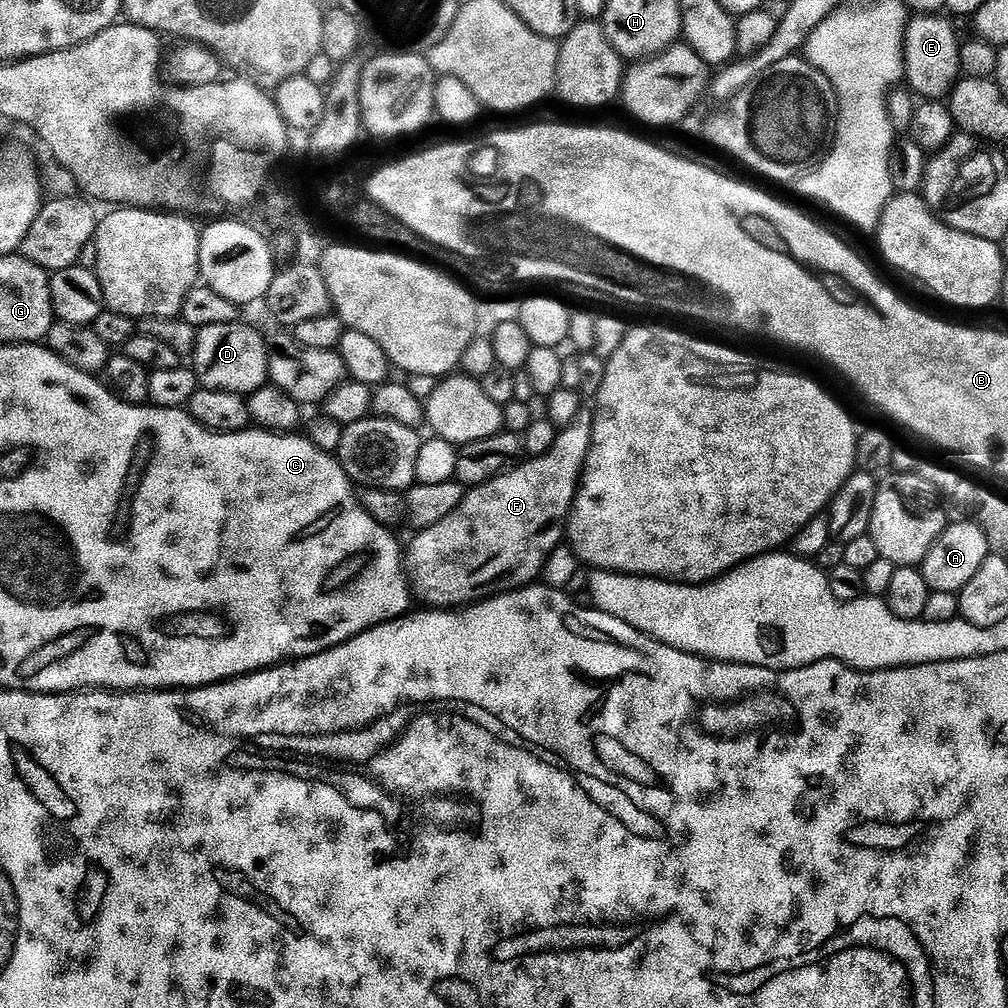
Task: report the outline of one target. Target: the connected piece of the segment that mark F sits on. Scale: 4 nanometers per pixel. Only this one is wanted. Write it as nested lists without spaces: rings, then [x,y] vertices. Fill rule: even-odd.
[[[533,419],[523,429],[522,448],[525,453],[528,451],[532,456],[540,456],[537,460],[513,472],[508,470],[494,476],[486,484],[475,485],[465,495],[460,507],[448,517],[415,533],[404,556],[406,574],[415,599],[417,596],[424,606],[432,610],[455,610],[493,595],[494,590],[527,586],[541,575],[546,559],[562,536],[561,529],[559,532],[552,523],[572,507],[584,459],[588,457],[584,444],[592,444],[592,423],[589,420],[569,419],[566,426],[568,428],[562,429],[556,436],[556,428],[550,421]]]

